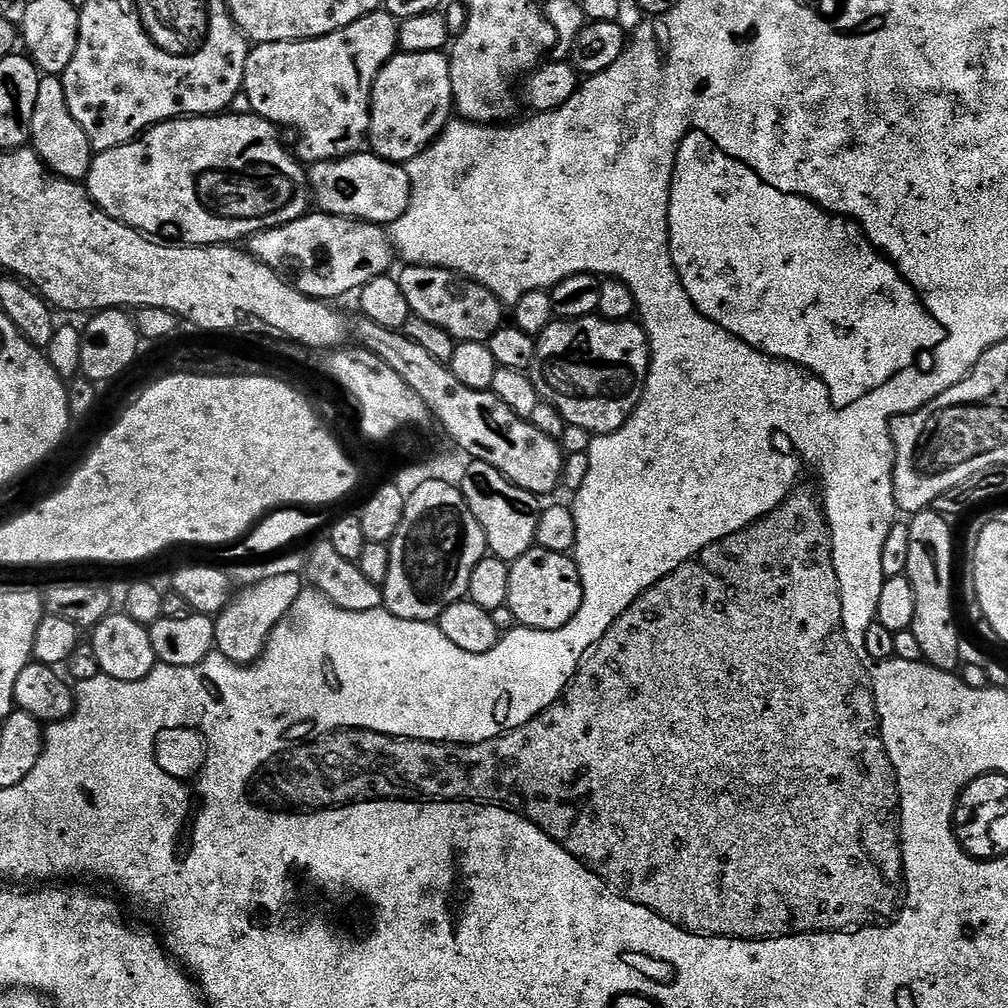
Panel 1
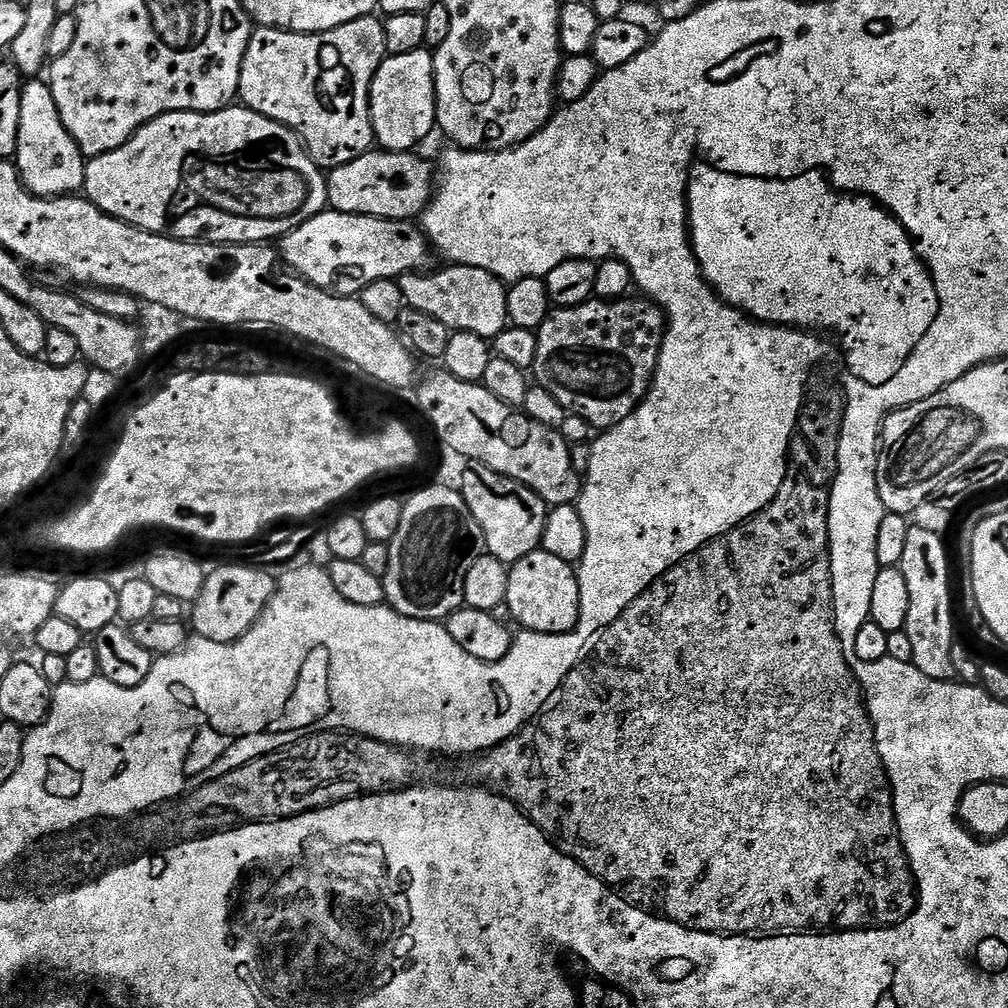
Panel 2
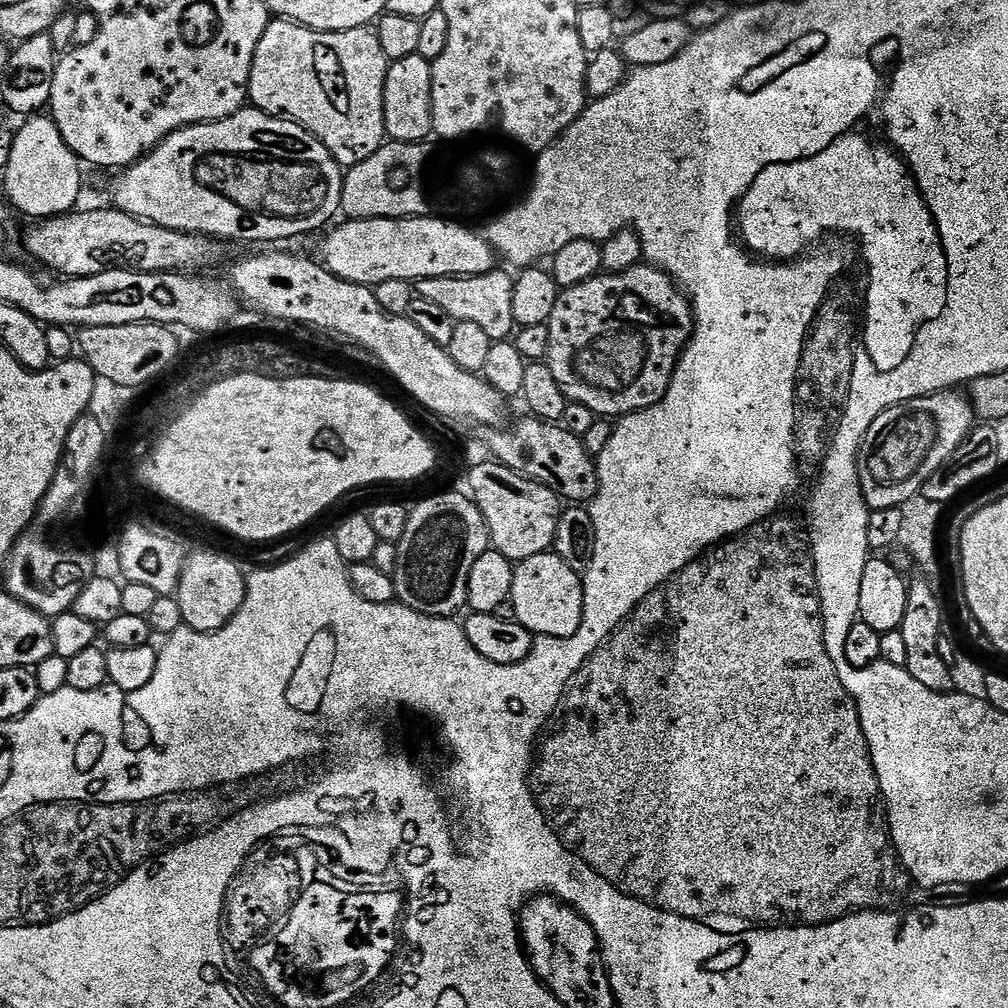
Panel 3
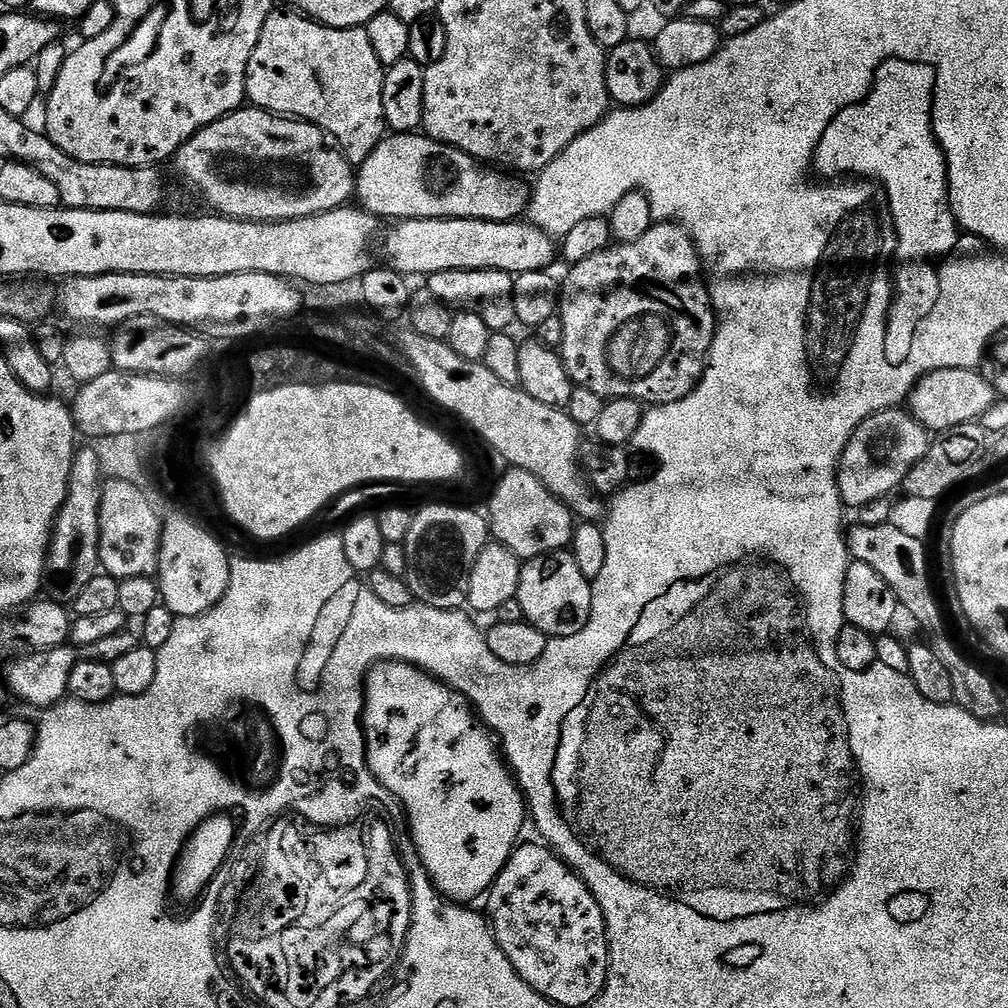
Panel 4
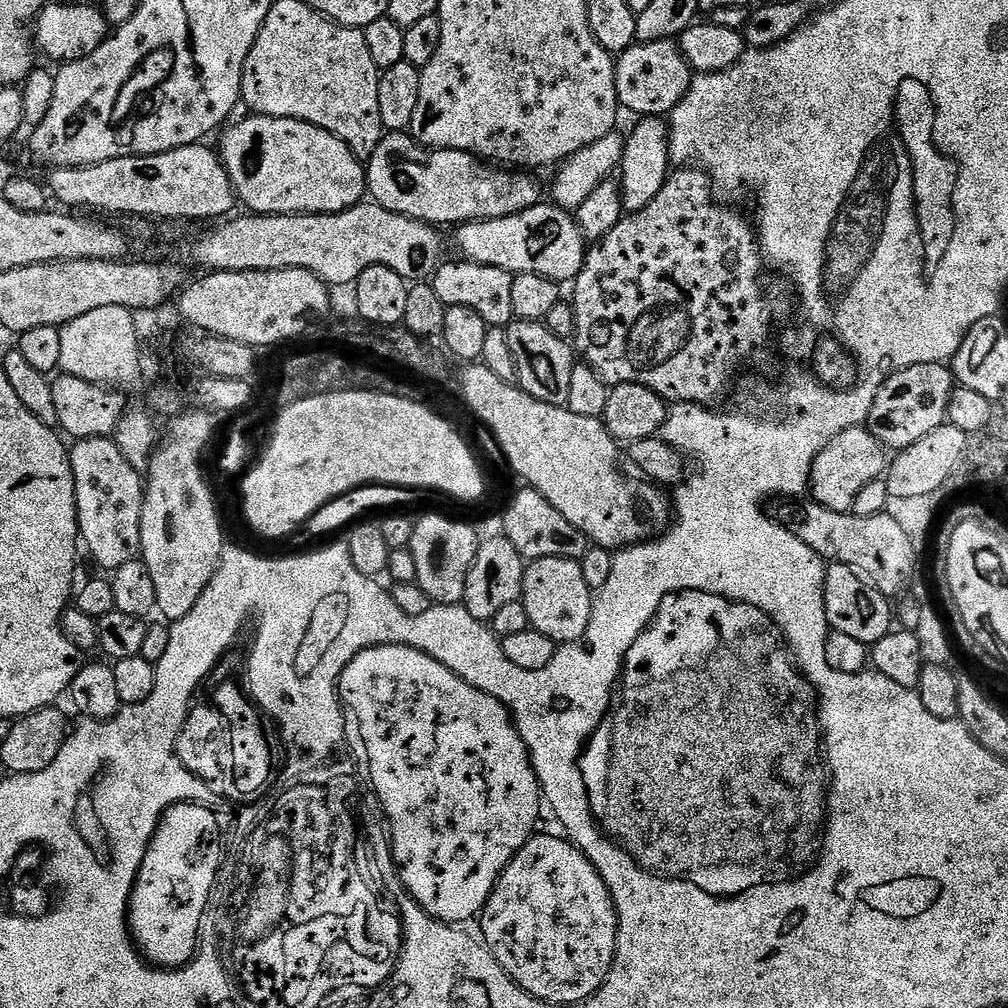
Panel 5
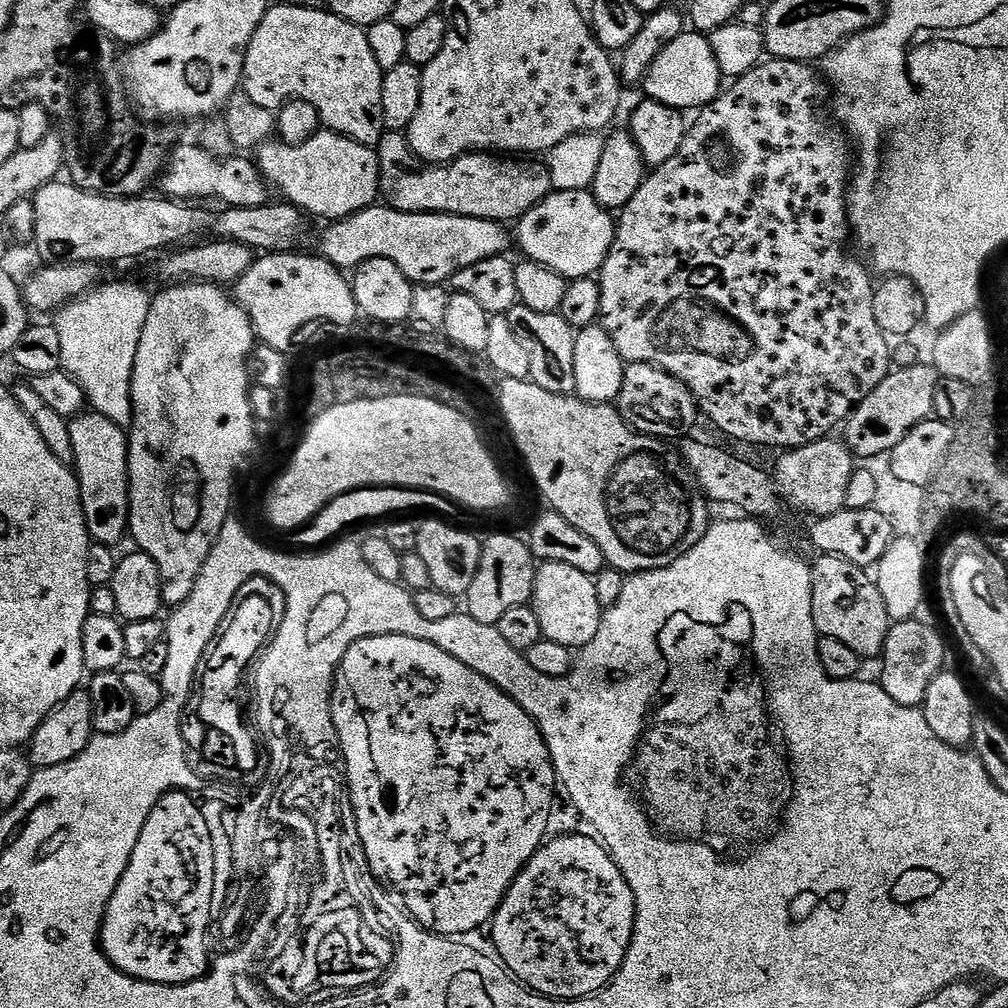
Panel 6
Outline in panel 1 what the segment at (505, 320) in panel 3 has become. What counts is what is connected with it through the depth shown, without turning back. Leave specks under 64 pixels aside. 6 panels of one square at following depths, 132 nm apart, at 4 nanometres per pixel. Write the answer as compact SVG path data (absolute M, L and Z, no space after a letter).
M413 264L401 269L398 279L412 315L426 318L426 322L434 322L434 326L442 326L453 340L483 344L505 323L505 305L493 292L486 290L486 286L467 276L449 268L429 268L426 264Z

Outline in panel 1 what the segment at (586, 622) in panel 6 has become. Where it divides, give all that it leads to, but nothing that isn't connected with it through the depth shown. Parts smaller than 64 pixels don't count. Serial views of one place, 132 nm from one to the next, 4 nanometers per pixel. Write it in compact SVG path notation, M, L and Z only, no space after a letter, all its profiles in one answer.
M535 546L526 550L526 554L522 554L522 558L511 561L510 590L508 591L507 605L510 610L514 610L517 625L526 628L549 632L569 624L574 618L574 614L578 614L578 610L582 606L582 578L575 559L562 552Z

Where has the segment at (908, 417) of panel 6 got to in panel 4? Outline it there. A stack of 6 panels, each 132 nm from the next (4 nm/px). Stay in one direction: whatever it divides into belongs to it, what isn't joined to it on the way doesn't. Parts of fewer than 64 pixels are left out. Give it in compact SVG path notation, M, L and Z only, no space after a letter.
M970 368L934 370L926 374L912 387L912 393L906 401L907 411L932 434L948 434L963 424L979 421L998 399L998 393L992 387L989 377L984 374L979 376L980 374Z

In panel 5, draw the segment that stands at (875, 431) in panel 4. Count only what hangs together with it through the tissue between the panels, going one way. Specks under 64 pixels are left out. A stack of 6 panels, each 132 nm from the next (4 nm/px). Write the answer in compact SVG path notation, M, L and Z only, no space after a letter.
M867 427L851 428L838 438L834 438L814 458L812 478L810 481L810 496L813 501L826 506L832 512L851 512L854 506L854 498L858 498L865 486L870 482L881 479L886 472L886 449L879 444Z

